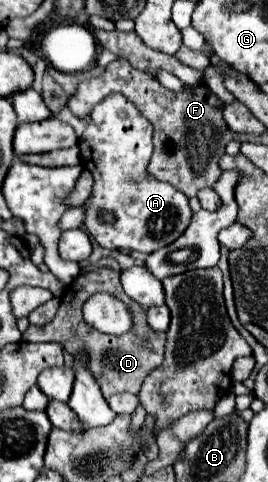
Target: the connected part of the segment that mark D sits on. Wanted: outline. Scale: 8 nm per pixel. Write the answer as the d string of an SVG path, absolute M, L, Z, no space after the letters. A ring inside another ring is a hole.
M100 268L100 270L92 270L92 272L82 272L68 288L70 290L66 290L64 296L60 298L60 308L58 308L56 318L44 326L30 324L28 330L22 334L22 340L24 342L60 342L60 344L64 344L64 348L70 354L76 354L76 350L86 348L90 354L90 370L106 398L116 392L138 394L144 378L162 362L166 334L150 330L140 306L134 306L132 300L124 294L124 290L120 286L120 274L116 270ZM96 292L108 292L108 294L120 298L128 306L128 310L132 312L132 330L130 332L114 336L114 334L96 332L96 328L86 324L86 320L82 318L82 304Z

